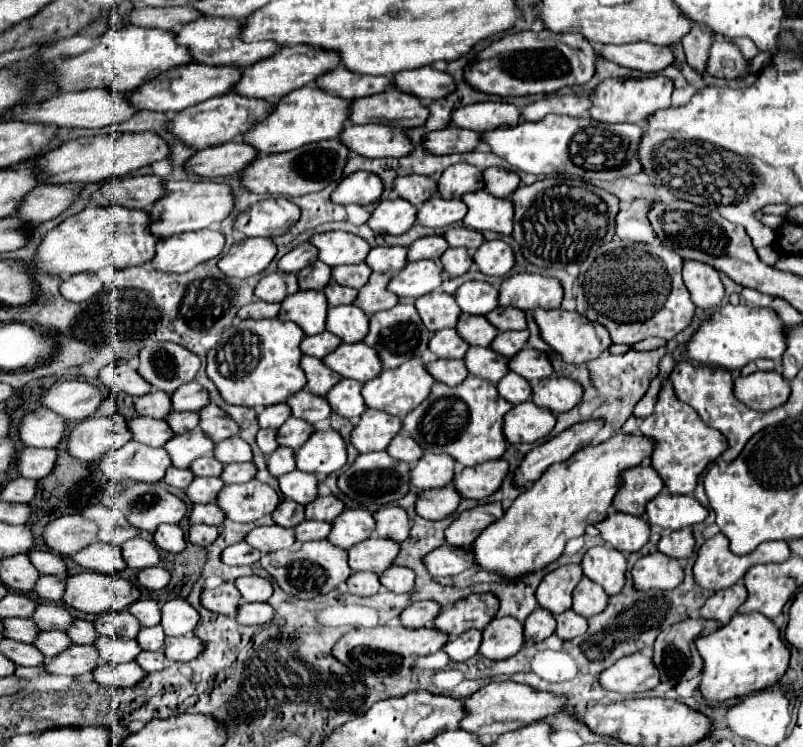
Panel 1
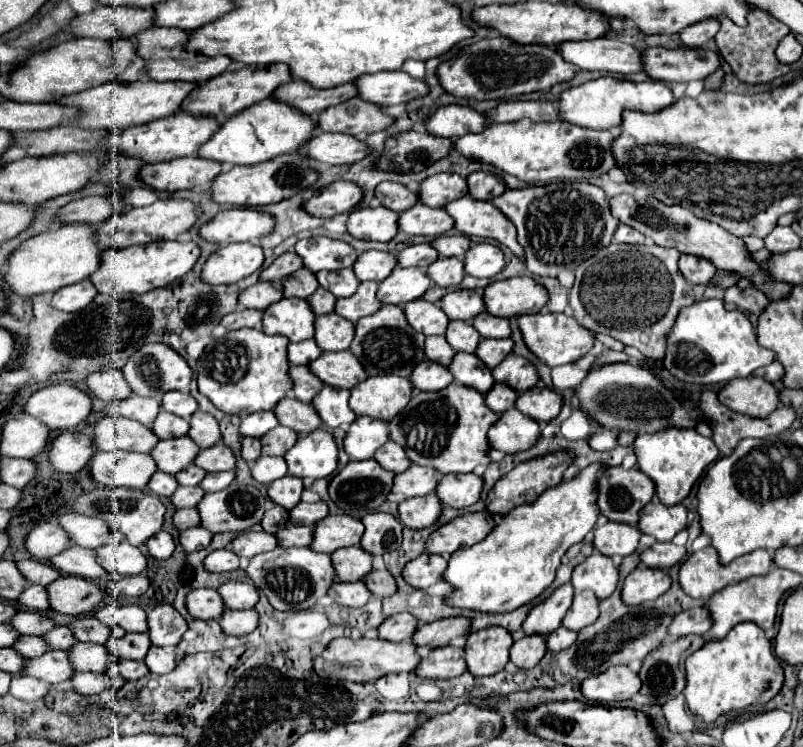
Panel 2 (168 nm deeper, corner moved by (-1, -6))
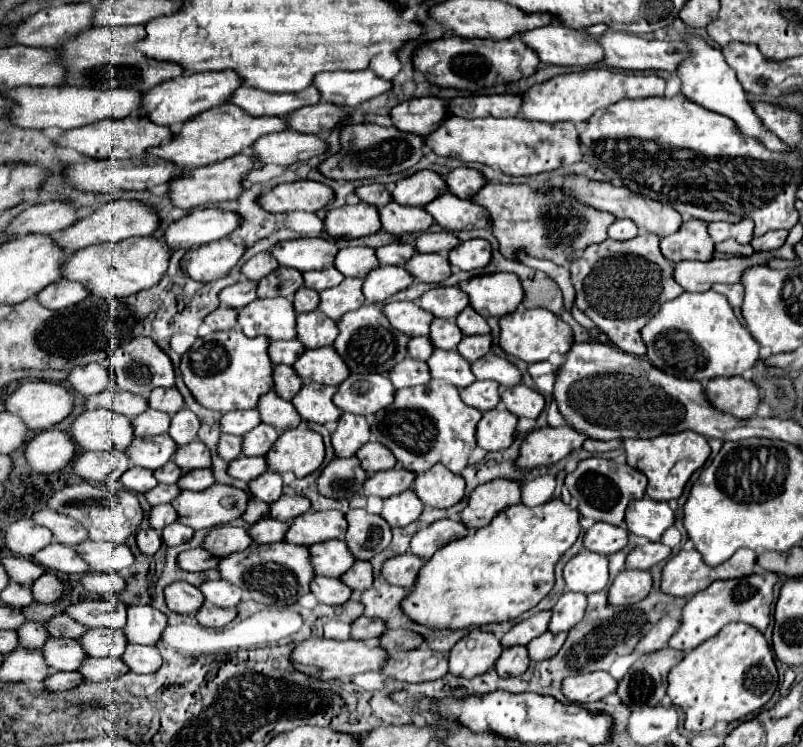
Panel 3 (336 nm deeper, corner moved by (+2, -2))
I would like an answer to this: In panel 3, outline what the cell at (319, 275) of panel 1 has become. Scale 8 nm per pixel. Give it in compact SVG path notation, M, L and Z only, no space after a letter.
M279 267L277 271L269 273L265 279L259 281L257 295L261 299L265 299L265 297L287 297L287 299L291 299L299 287L303 287L301 271L297 271L293 267Z

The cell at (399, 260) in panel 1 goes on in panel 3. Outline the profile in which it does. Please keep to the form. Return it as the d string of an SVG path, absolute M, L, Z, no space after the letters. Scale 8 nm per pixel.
M347 247L337 253L335 267L345 277L365 279L365 275L373 271L373 267L379 267L379 259L373 247Z

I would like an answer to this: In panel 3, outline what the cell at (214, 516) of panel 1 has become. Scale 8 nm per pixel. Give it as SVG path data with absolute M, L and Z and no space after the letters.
M157 505L149 513L149 521L151 521L151 527L153 529L161 531L169 523L175 523L177 521L177 511L175 511L173 505Z

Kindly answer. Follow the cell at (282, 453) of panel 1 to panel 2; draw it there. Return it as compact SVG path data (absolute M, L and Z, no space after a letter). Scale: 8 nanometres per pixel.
M260 457L254 461L254 465L250 467L250 473L254 477L254 481L258 483L272 483L274 479L280 479L286 475L286 463L284 457Z

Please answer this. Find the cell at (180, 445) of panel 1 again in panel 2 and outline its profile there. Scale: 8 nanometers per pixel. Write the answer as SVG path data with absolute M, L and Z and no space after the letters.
M188 435L178 439L164 439L158 441L156 447L150 451L152 459L156 461L156 467L168 475L176 475L176 471L184 469L194 461L200 447L188 439Z

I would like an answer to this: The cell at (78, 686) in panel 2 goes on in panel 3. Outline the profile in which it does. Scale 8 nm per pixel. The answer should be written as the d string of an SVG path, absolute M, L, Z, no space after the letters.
M79 671L73 673L53 673L51 677L45 679L45 687L49 691L67 691L77 687L83 681L83 675Z

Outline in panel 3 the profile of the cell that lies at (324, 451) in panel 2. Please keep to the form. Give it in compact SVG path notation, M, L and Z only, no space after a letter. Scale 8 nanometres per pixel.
M297 427L283 431L265 457L269 471L293 471L297 477L305 477L323 465L325 443L317 431Z

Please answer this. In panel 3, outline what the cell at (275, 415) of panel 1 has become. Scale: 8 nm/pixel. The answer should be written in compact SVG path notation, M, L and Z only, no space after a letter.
M257 409L249 411L231 411L221 417L221 431L229 435L245 435L251 429L255 429L261 423L261 417L257 415Z

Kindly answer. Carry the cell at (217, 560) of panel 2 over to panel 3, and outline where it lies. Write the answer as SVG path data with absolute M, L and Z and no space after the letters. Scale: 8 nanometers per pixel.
M205 547L187 549L177 557L177 561L179 561L179 567L185 571L209 571L219 565L219 559L213 559L213 555L205 551Z

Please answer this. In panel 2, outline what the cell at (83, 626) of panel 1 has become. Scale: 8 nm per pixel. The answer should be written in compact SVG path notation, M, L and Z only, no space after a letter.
M52 627L52 631L46 631L42 635L42 639L46 641L48 647L64 649L64 651L68 647L72 647L72 643L76 643L76 639L74 639L74 635L72 635L72 631L68 627Z

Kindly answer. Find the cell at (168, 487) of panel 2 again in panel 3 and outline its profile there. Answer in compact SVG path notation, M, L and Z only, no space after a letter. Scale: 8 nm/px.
M131 467L121 477L121 485L129 491L145 493L145 491L151 491L153 487L157 487L157 479L153 479L153 471L145 469L145 467Z

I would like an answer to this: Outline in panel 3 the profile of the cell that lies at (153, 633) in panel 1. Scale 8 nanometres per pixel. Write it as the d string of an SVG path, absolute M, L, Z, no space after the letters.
M89 629L79 643L89 657L121 657L129 641L123 629Z

